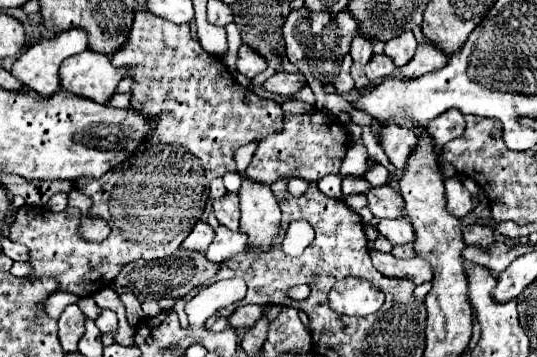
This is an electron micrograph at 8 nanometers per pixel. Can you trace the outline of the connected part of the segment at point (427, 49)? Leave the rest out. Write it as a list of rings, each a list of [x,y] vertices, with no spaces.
[[[425,42],[423,46],[417,48],[415,58],[413,58],[409,64],[405,64],[403,68],[399,68],[399,74],[401,74],[401,78],[411,80],[411,78],[419,78],[419,76],[423,76],[423,74],[435,72],[435,70],[443,68],[445,64],[447,64],[445,56],[441,56],[441,52],[437,52],[437,50],[433,48],[433,44]]]

